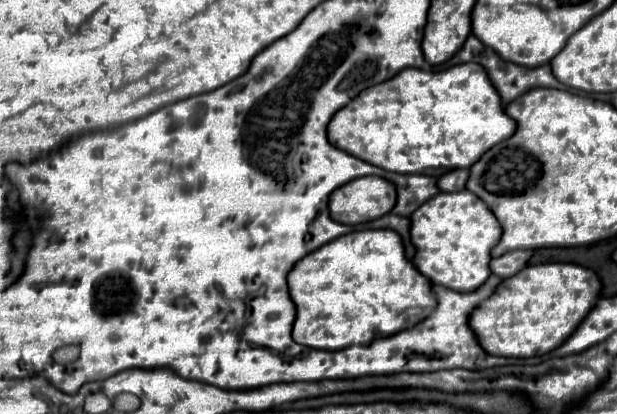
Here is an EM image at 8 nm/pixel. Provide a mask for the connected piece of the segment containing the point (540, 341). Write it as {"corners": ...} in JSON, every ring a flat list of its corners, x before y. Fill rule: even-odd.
{"corners":[[545,263,545,265,527,265,519,273,515,273,509,279,503,279,495,293,479,305,469,315,469,325,479,341,479,345,489,355,501,355,501,357,535,357,545,355,553,349,557,349,587,317,587,313,595,307,597,297,601,291,599,277,581,265,575,263]]}

